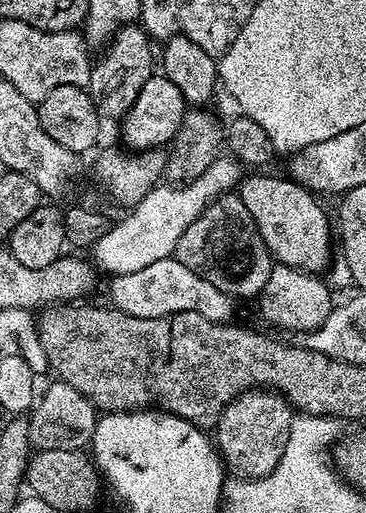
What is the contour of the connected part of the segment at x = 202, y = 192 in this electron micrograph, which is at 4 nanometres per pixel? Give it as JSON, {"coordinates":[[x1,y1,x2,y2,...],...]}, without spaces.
{"coordinates":[[230,156,215,159,197,180,182,184,160,184,154,186,136,206,119,223,108,225,105,236,97,240,93,247,93,262,100,271,105,270,109,276,138,272,157,260,172,257,177,248,177,240,185,228,214,200,221,195,234,191,241,181,241,166]]}

